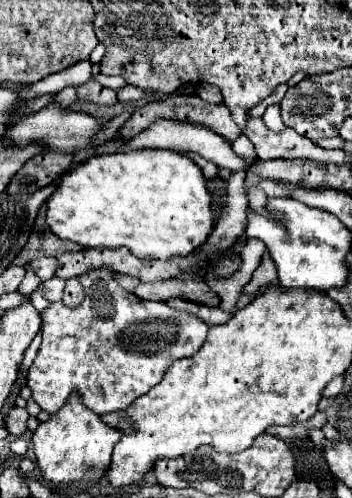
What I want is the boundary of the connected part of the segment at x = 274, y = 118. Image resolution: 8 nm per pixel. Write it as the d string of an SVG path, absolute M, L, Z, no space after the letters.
M270 105L270 107L266 109L266 113L262 115L262 119L264 119L266 127L272 129L272 131L284 129L284 123L282 123L282 119L280 119L280 105Z

